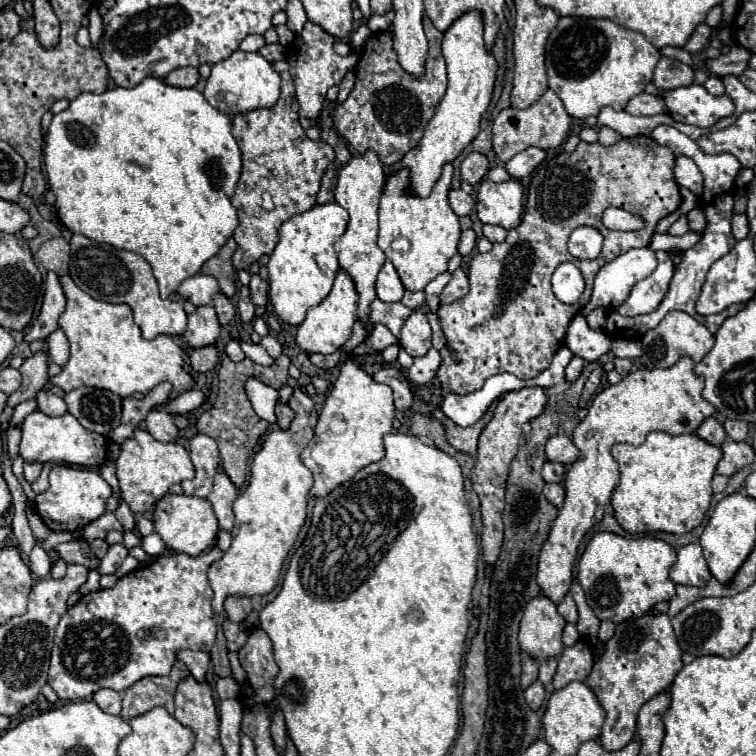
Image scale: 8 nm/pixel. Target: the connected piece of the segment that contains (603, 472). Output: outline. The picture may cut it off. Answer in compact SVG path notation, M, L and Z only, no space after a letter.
M683 356L671 368L639 368L629 372L619 384L607 386L593 398L587 418L573 430L573 442L583 458L571 464L565 474L565 504L551 524L549 538L541 548L537 564L537 584L541 594L553 604L559 604L569 592L579 542L585 532L603 518L605 506L619 482L617 462L611 458L611 446L617 442L627 442L631 446L643 444L645 436L653 430L689 434L695 432L705 418L717 412L713 404L701 396L705 380L693 372L693 364L693 360Z

